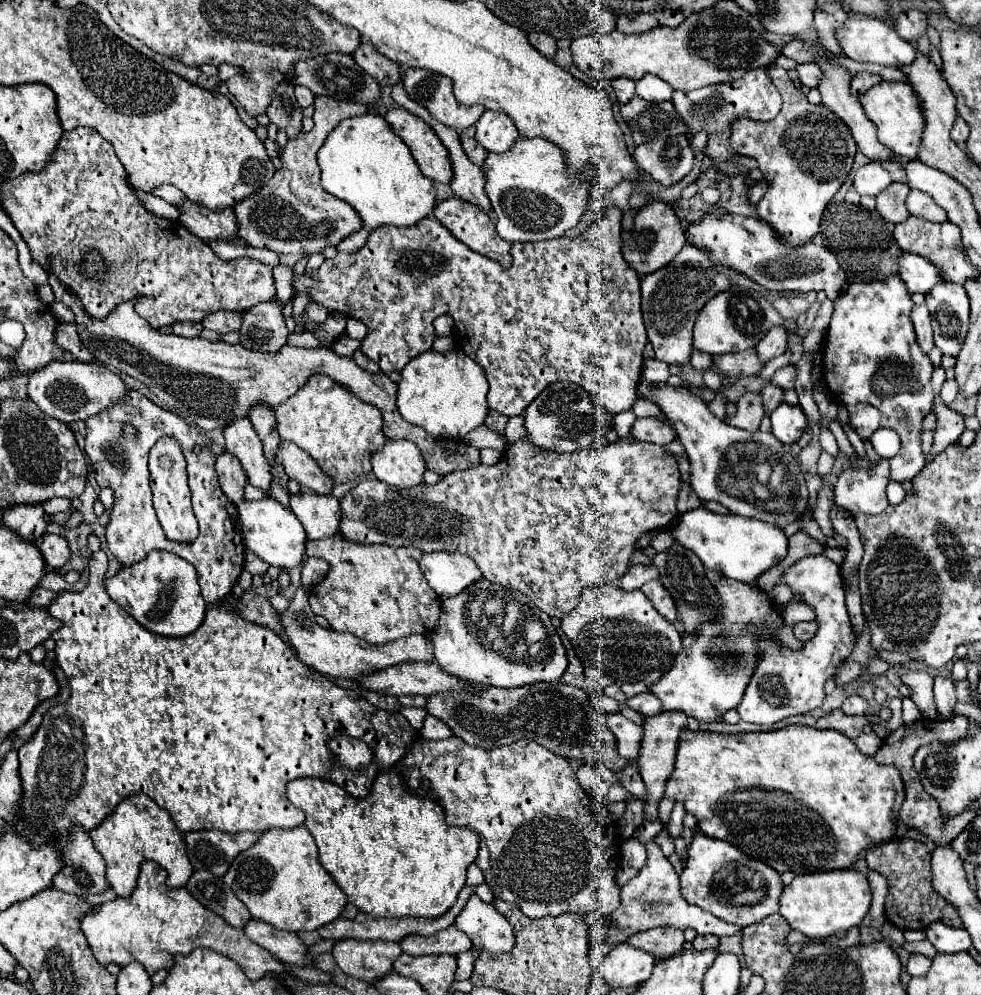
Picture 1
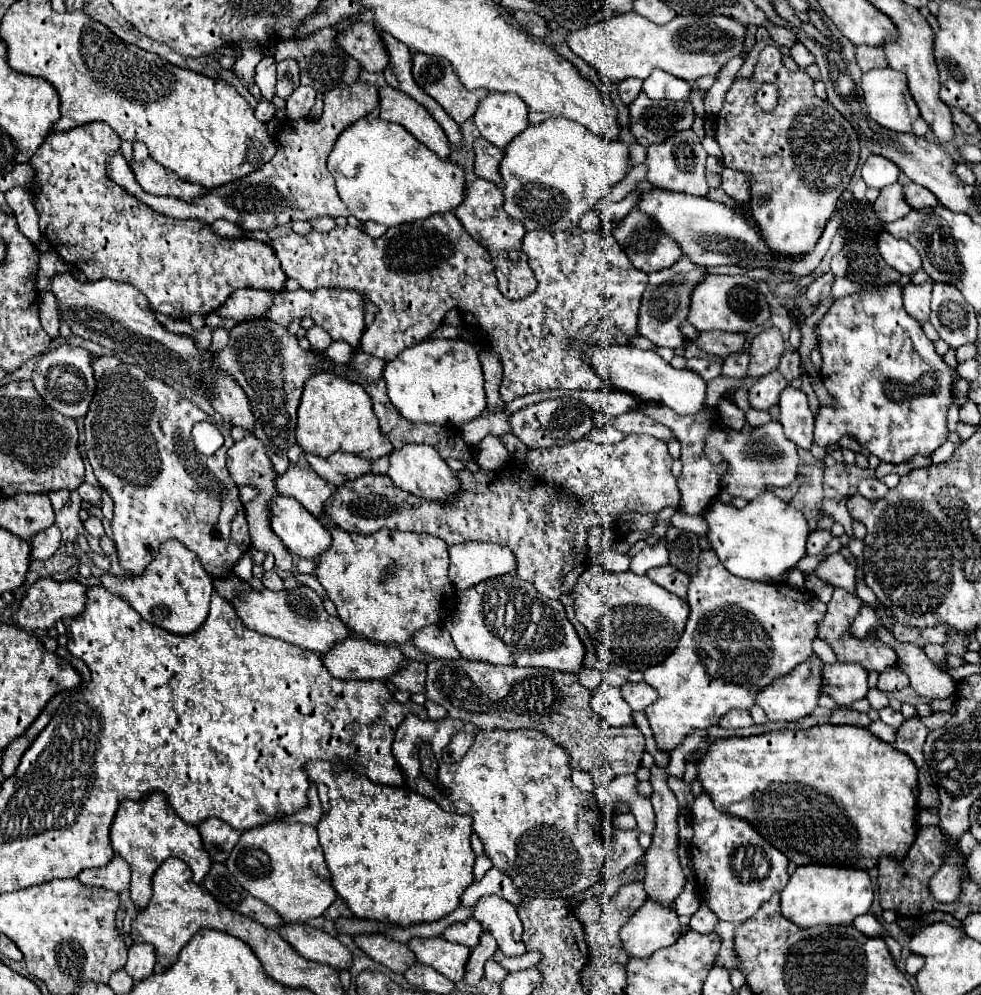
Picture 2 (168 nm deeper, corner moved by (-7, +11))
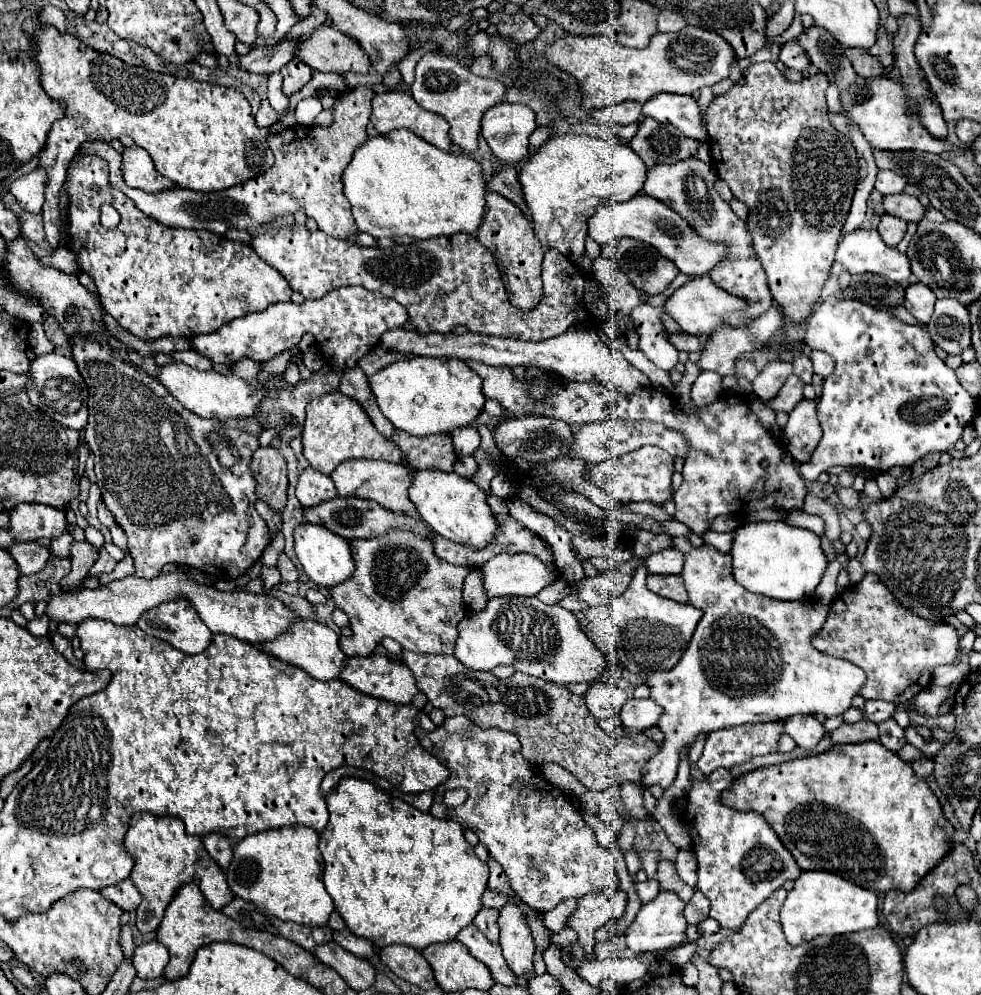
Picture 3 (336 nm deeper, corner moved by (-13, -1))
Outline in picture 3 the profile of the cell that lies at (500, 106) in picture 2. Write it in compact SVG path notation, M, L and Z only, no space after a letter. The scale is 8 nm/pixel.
M502 101L484 113L482 137L498 159L506 163L522 161L528 157L528 137L536 129L534 119L530 107Z

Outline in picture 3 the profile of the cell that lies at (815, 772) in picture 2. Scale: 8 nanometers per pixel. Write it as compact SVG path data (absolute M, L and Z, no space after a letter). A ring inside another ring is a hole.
M878 741L838 745L838 749L832 747L814 757L746 773L734 781L730 791L722 793L722 803L732 809L762 813L804 871L828 871L876 893L890 889L912 891L922 877L948 855L954 833L952 823L946 821L942 805L928 783L916 777L910 763L902 761L896 753L888 753ZM846 833L850 833L850 837L860 833L860 837L850 843Z

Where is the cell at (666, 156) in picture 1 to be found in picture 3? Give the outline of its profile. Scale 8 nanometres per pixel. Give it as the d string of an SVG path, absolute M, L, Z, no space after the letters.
M700 159L678 161L676 165L654 165L648 171L648 179L644 183L644 193L650 197L656 197L664 205L668 205L672 211L676 211L700 237L728 247L728 253L708 275L720 289L748 301L746 311L724 315L726 325L744 327L772 307L772 295L768 289L766 273L754 253L752 237L746 229L746 223L742 219L738 219L734 215L734 211L730 209L730 205L716 193L716 189L714 189L716 179L718 177L716 177L716 171L712 169L712 165L702 163Z

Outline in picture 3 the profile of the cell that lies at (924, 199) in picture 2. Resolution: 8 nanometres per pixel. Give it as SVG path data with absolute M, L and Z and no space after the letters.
M898 193L898 195L886 195L882 197L884 201L884 213L888 215L894 215L898 219L904 219L904 221L920 221L920 217L924 215L926 207L920 205L920 201L912 195L906 195L906 193Z

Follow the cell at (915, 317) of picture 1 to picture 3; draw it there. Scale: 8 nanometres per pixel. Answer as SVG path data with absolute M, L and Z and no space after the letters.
M912 283L906 287L904 307L918 319L918 323L926 325L926 321L932 317L934 303L936 303L936 295L924 283Z

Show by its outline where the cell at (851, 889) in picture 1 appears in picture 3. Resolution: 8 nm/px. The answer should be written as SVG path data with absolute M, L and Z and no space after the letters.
M802 871L800 877L794 881L794 889L788 891L786 901L780 907L780 921L782 921L782 931L788 939L790 945L802 945L806 941L812 941L818 935L844 935L852 931L862 931L862 929L872 929L878 927L878 899L874 891L866 891L842 877L836 877L832 873L824 871Z

